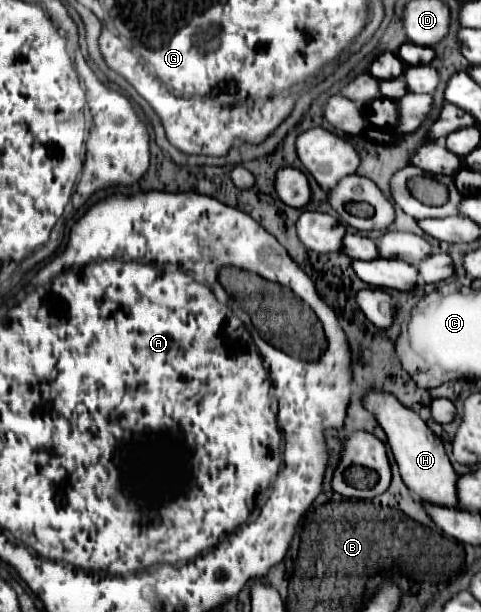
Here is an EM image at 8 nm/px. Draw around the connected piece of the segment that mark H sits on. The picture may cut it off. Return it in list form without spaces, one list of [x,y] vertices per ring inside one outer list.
[[[368,393],[364,403],[366,403],[366,409],[376,415],[378,423],[386,431],[388,445],[392,447],[396,463],[400,465],[400,473],[406,487],[420,501],[428,501],[430,505],[446,505],[448,509],[464,509],[460,501],[456,501],[458,475],[446,455],[444,443],[434,435],[434,431],[416,413],[400,405],[400,401],[396,401],[396,397],[390,397],[388,393]]]

